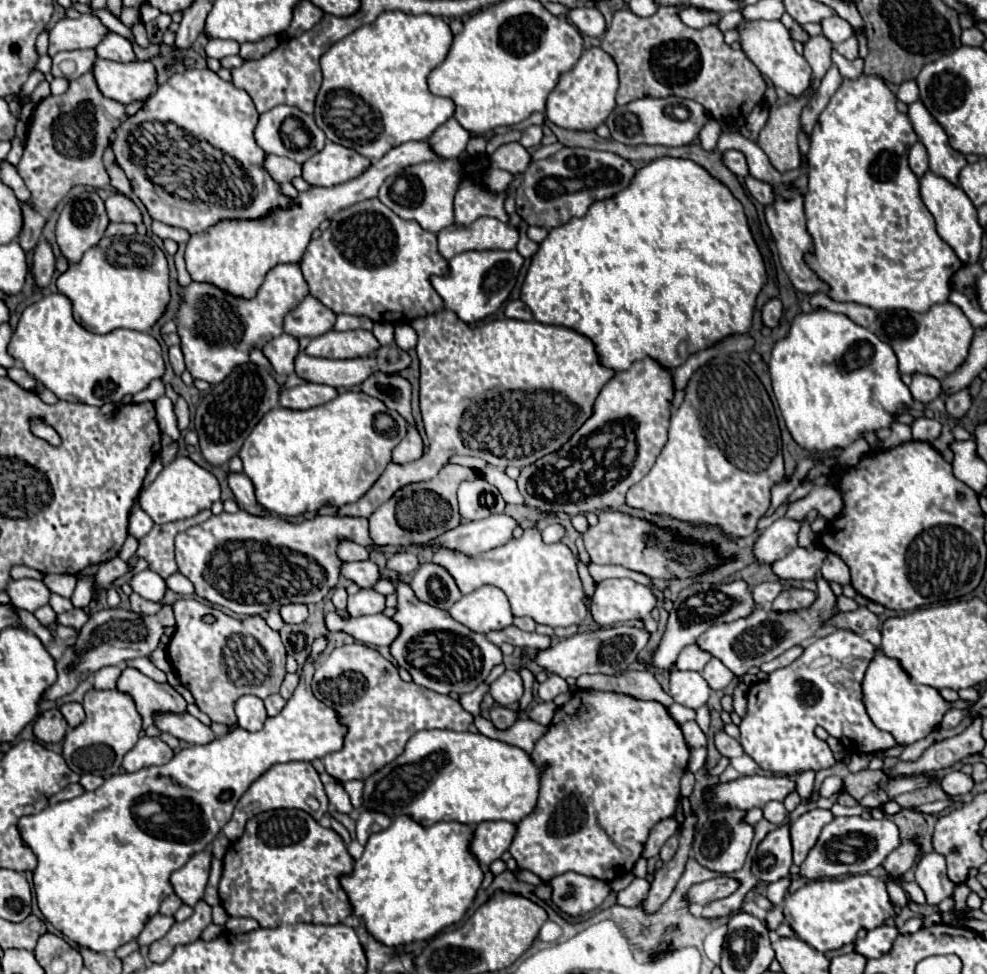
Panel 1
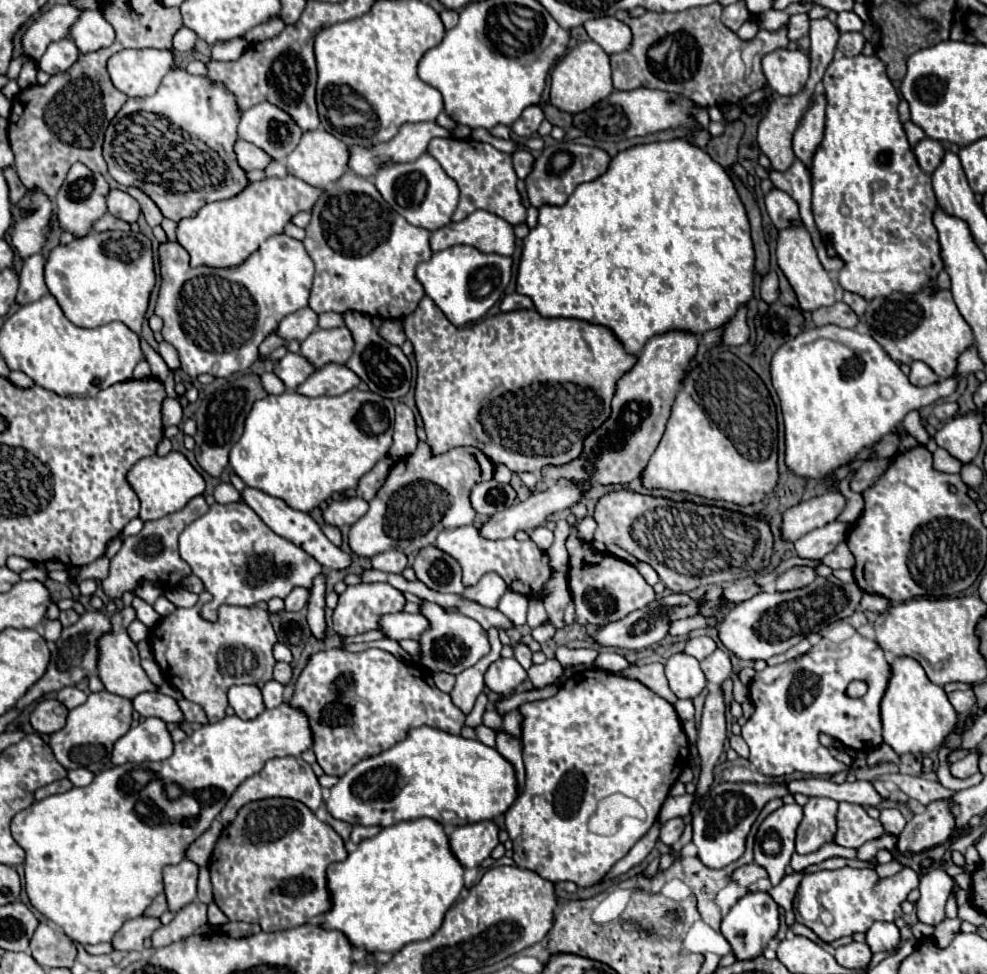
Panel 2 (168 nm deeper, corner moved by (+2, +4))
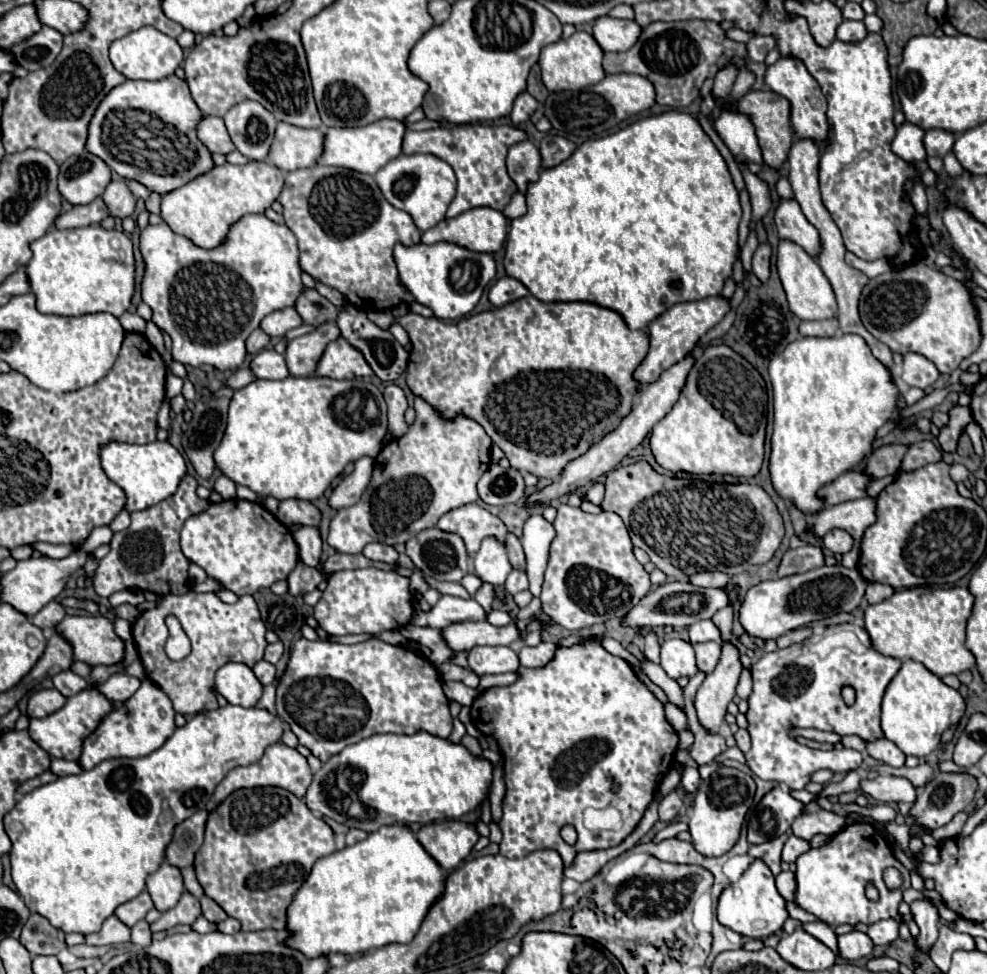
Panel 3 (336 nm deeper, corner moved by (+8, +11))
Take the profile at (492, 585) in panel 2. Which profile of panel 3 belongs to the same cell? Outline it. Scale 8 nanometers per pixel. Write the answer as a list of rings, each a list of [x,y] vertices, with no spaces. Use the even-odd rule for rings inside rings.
[[[486,537],[474,557],[474,569],[482,581],[502,585],[506,575],[512,571],[506,555],[506,545],[500,543],[496,537]]]

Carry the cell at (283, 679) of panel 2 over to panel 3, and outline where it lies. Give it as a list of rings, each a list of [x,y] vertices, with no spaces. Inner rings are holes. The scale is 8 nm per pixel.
[[[276,641],[276,643],[270,643],[266,647],[266,653],[264,653],[264,659],[270,661],[270,663],[278,663],[278,659],[282,657],[282,641]]]

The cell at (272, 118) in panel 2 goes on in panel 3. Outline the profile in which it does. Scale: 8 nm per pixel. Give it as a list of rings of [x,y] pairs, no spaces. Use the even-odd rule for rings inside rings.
[[[242,101],[242,103],[234,105],[226,113],[224,123],[226,123],[226,129],[230,133],[230,141],[234,141],[236,151],[240,151],[244,157],[256,159],[256,161],[264,161],[268,157],[268,149],[270,149],[272,139],[274,139],[276,119],[262,105],[258,105],[258,101]]]

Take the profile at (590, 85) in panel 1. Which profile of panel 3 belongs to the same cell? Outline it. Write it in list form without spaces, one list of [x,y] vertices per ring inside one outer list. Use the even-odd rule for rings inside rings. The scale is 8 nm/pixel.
[[[576,31],[568,39],[560,39],[552,45],[542,47],[540,51],[540,75],[548,91],[578,91],[588,85],[594,85],[604,79],[604,69],[602,69],[602,49],[596,43],[596,39],[586,33],[586,31]]]

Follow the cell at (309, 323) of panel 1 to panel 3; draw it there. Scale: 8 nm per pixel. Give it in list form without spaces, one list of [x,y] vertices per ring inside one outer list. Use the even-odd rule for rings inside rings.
[[[286,307],[282,311],[274,311],[270,315],[266,315],[260,323],[260,329],[264,333],[268,333],[270,337],[284,337],[290,329],[302,325],[302,319],[298,317],[294,307]]]

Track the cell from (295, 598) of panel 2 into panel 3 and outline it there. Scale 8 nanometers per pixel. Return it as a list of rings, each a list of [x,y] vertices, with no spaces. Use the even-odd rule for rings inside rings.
[[[298,561],[298,565],[294,567],[294,571],[288,577],[288,587],[292,595],[304,595],[310,593],[318,587],[318,583],[327,580],[328,576],[322,575],[316,567],[310,569],[308,565],[302,565],[302,561]]]

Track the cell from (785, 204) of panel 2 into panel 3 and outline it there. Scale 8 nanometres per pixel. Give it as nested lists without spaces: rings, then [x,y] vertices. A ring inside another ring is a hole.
[[[784,199],[780,203],[780,207],[776,209],[776,227],[778,227],[780,239],[800,245],[810,257],[818,259],[818,255],[822,251],[820,233],[814,225],[810,225],[810,221],[804,217],[804,213],[796,201]]]

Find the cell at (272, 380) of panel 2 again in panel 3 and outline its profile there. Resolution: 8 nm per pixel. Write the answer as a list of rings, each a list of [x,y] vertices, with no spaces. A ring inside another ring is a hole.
[[[240,367],[238,371],[234,371],[234,373],[228,377],[226,387],[230,387],[230,389],[242,389],[242,387],[246,387],[250,381],[254,381],[252,371],[250,371],[248,367]]]

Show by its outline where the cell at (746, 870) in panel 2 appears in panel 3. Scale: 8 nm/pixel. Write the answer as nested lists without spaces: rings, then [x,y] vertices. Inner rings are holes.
[[[782,833],[782,837],[774,837],[774,841],[766,841],[762,845],[750,845],[750,857],[762,859],[774,875],[780,873],[780,851],[788,839],[788,833]]]

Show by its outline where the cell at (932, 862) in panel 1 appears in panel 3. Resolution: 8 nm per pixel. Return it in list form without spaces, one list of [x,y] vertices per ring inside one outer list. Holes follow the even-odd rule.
[[[914,901],[910,903],[910,909],[912,909],[912,917],[914,921],[918,923],[920,927],[920,933],[918,937],[914,939],[914,945],[916,945],[916,951],[920,953],[928,953],[930,947],[934,945],[934,941],[938,939],[938,911],[936,907],[930,903],[930,901]]]

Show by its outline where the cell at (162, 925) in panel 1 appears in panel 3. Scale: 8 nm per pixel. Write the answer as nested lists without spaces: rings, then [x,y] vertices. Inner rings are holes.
[[[108,917],[98,933],[86,935],[86,945],[120,945],[130,941],[130,927],[126,927],[118,917]]]

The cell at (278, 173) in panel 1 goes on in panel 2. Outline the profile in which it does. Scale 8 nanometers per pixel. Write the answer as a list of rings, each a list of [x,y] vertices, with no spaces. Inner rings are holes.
[[[238,140],[234,150],[238,156],[238,164],[244,170],[266,170],[266,166],[272,162],[272,156],[268,156],[266,152],[260,152],[260,148],[256,148],[246,140]]]

